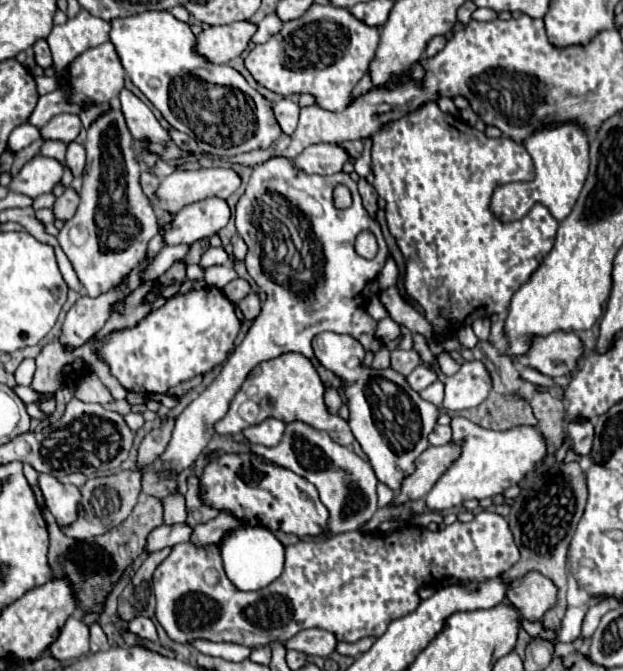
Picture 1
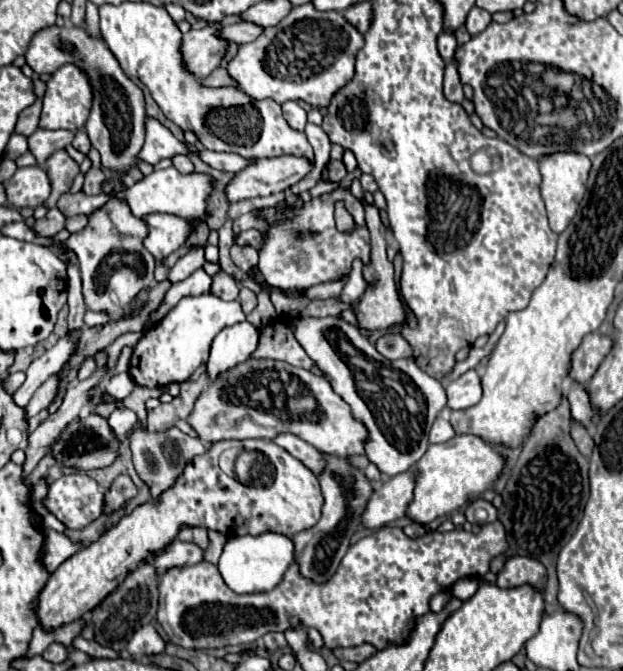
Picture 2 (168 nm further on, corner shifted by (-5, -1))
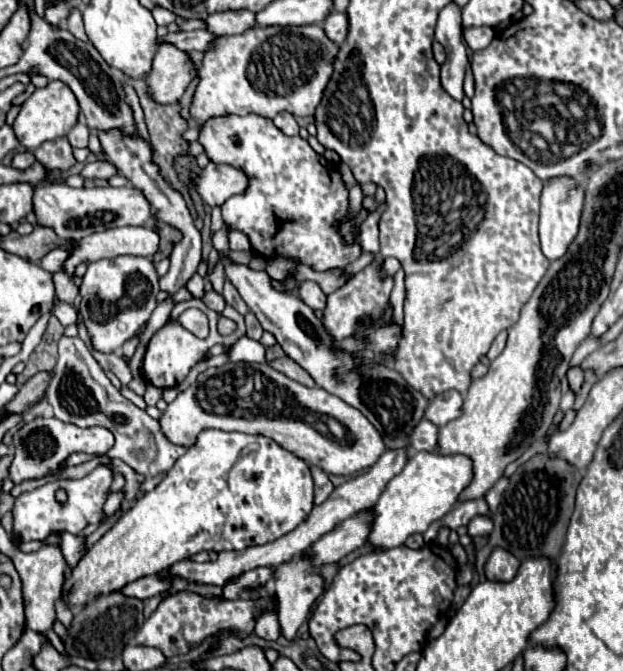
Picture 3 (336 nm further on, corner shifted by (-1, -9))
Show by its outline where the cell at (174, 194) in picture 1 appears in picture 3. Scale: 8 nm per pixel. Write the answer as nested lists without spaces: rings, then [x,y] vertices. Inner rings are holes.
[[[39,183],[33,189],[33,213],[39,227],[49,227],[59,239],[83,239],[85,235],[107,231],[123,225],[155,227],[157,217],[153,205],[135,187],[97,187],[97,189],[73,189],[65,183]]]

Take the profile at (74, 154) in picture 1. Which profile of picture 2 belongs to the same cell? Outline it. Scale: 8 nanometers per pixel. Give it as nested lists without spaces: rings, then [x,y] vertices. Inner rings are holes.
[[[77,131],[77,133],[75,133],[73,147],[75,147],[77,151],[81,151],[83,155],[89,155],[89,149],[91,149],[91,145],[89,145],[89,137],[85,135],[85,131]]]

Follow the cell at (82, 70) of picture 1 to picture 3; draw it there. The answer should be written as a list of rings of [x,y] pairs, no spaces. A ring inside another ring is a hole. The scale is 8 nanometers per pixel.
[[[51,81],[49,87],[35,89],[29,95],[29,99],[21,105],[21,111],[11,127],[13,127],[19,143],[25,149],[33,151],[45,141],[67,135],[69,127],[73,127],[73,123],[77,123],[77,119],[79,119],[79,103],[77,103],[73,91],[69,91],[69,87],[65,87],[65,83],[61,83],[61,81]]]

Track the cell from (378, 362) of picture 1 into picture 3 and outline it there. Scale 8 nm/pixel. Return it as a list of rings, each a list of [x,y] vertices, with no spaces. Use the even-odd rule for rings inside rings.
[[[399,269],[395,273],[395,287],[391,293],[391,305],[397,319],[403,319],[403,301],[405,301],[405,271]]]

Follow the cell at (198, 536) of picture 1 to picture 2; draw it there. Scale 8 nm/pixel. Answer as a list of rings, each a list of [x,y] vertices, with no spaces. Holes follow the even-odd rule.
[[[175,541],[169,545],[169,549],[159,555],[153,565],[157,567],[157,573],[165,573],[169,567],[179,567],[179,565],[195,565],[203,561],[203,549],[197,543],[187,543],[187,541]]]

